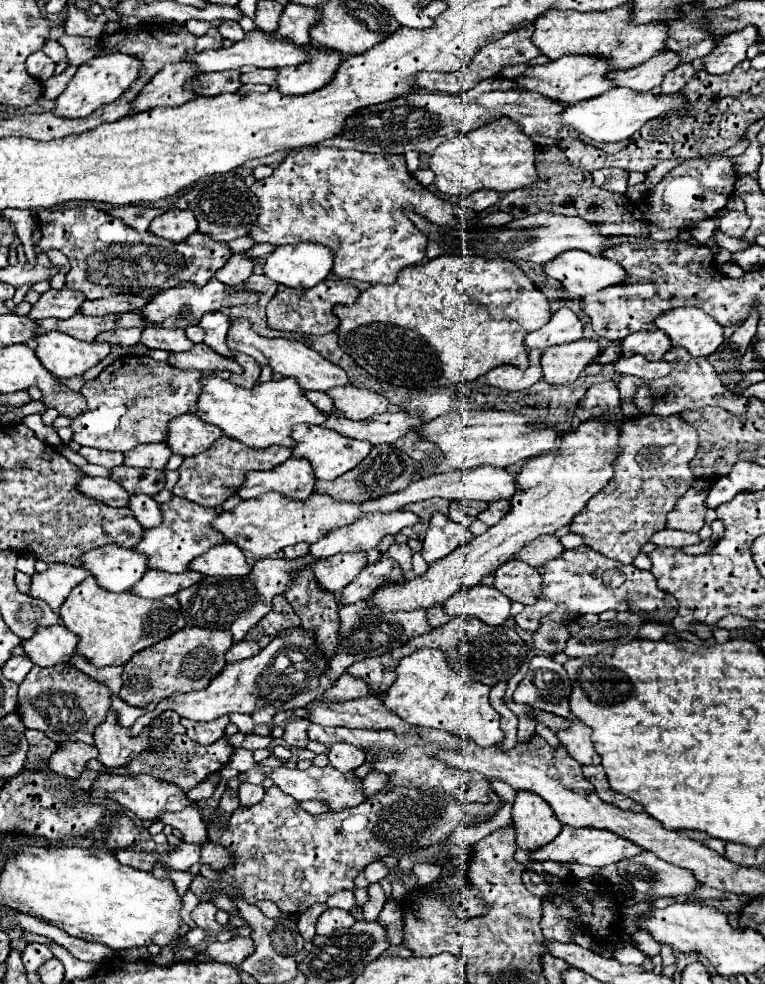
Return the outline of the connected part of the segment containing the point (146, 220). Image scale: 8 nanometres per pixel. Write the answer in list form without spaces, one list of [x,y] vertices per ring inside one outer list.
[[[130,204],[124,208],[106,208],[106,212],[110,216],[124,220],[130,228],[134,228],[138,232],[148,232],[150,220],[160,214],[158,208],[146,208],[146,206],[138,206],[138,204]]]

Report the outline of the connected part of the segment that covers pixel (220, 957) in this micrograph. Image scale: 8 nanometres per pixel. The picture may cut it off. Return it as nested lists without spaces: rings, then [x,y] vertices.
[[[236,936],[228,942],[218,942],[218,940],[208,942],[208,946],[202,950],[202,956],[214,962],[226,962],[232,966],[240,966],[252,952],[254,952],[252,938]]]

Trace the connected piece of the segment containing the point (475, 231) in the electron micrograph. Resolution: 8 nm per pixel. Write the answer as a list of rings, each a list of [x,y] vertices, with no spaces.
[[[538,212],[520,220],[512,220],[506,226],[482,226],[482,224],[460,224],[440,228],[430,224],[428,220],[412,214],[414,224],[428,236],[428,258],[436,258],[442,254],[472,254],[484,258],[506,258],[506,260],[530,260],[540,266],[554,260],[566,250],[584,250],[594,256],[604,256],[604,252],[614,246],[616,236],[600,234],[602,224],[586,222],[580,216],[564,216],[554,212]]]

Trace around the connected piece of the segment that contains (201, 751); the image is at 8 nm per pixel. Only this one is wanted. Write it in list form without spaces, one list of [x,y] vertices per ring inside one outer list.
[[[182,734],[182,736],[174,736],[174,740],[166,752],[144,752],[144,756],[132,760],[132,764],[128,764],[128,774],[152,774],[156,778],[164,778],[164,780],[176,784],[184,792],[190,792],[196,784],[206,780],[210,774],[222,770],[226,766],[228,758],[232,756],[232,750],[234,748],[224,738],[216,740],[214,744],[202,746],[194,740],[190,740],[186,734]]]

